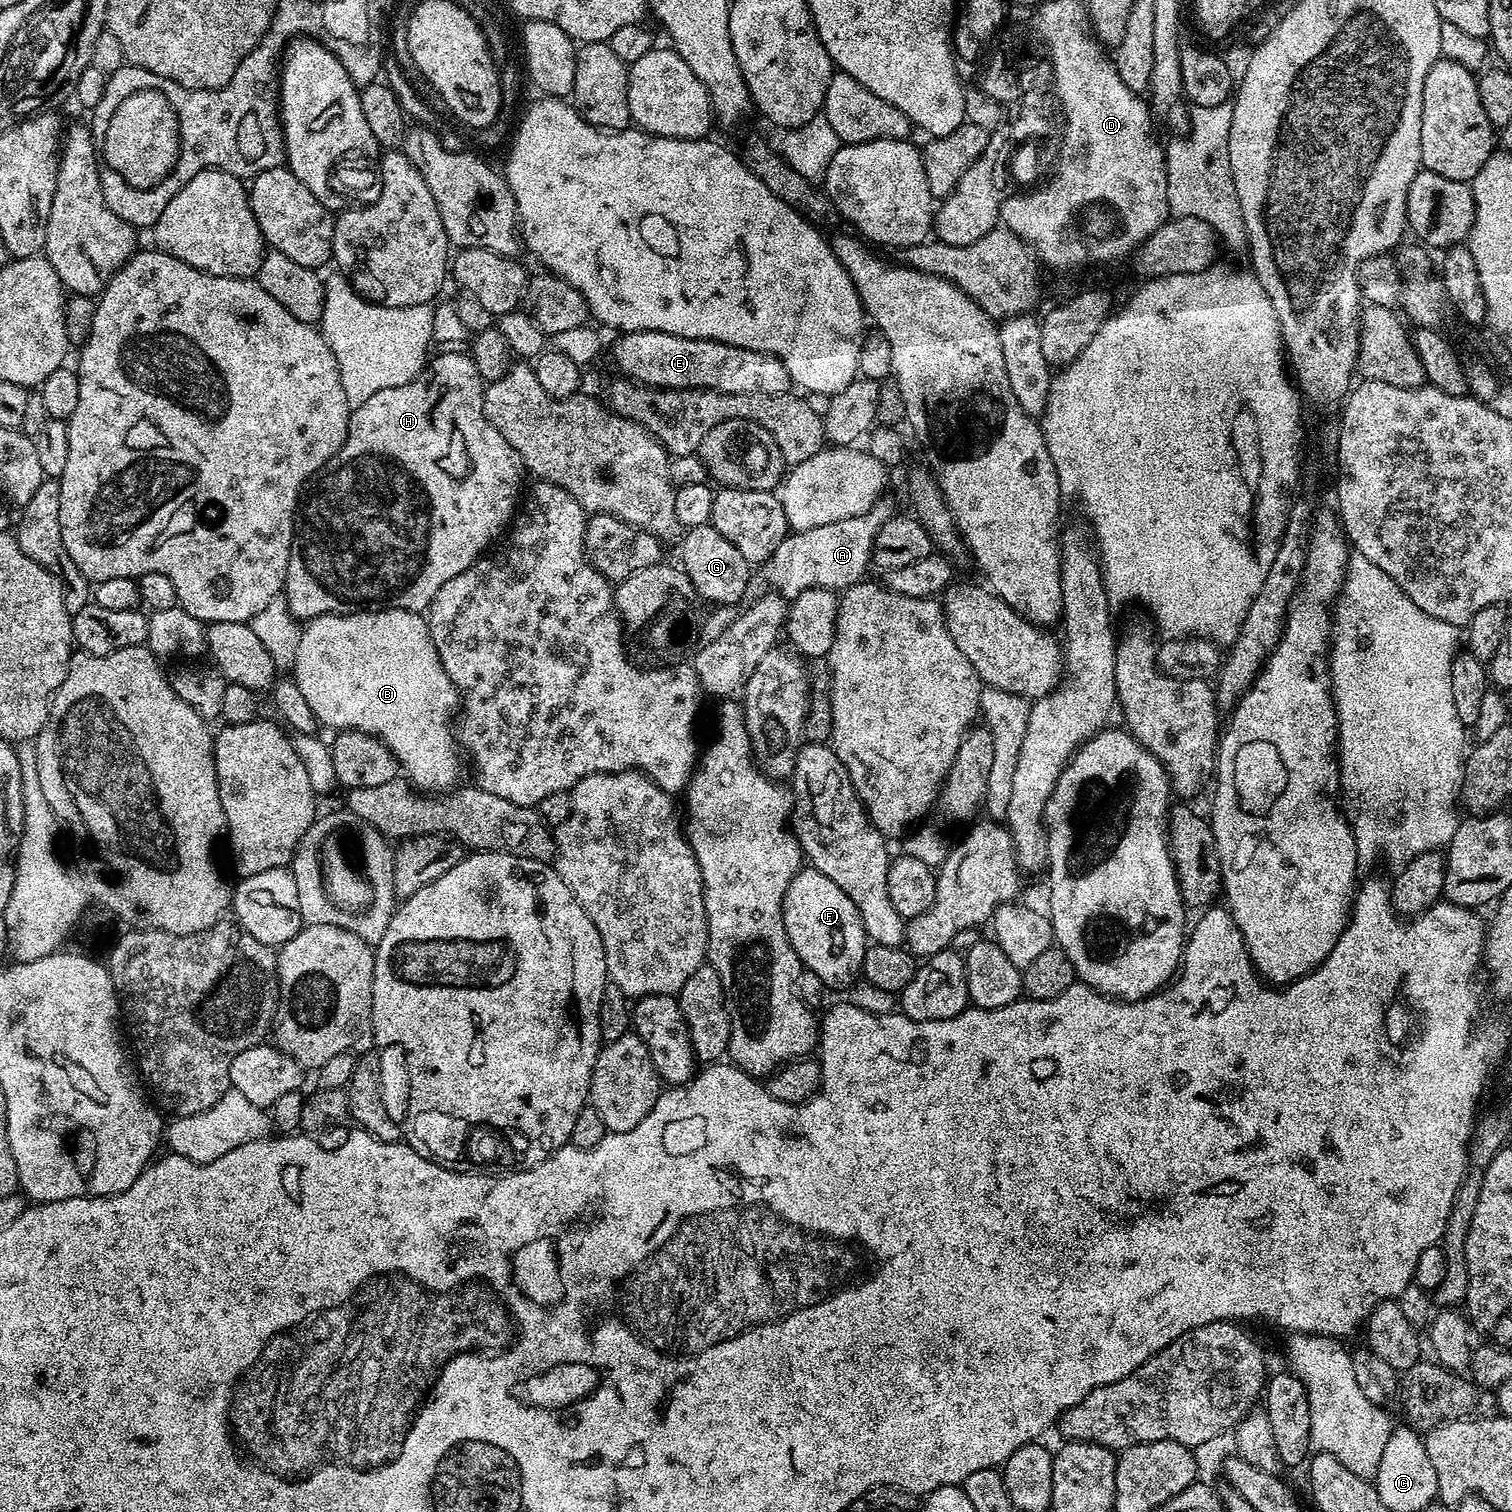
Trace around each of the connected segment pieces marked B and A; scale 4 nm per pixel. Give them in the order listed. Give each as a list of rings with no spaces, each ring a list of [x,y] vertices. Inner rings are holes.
[[[384,606],[379,610],[348,611],[352,612],[346,613],[345,616],[343,616],[345,612],[340,610],[331,612],[325,616],[316,616],[313,620],[307,621],[307,623],[303,625],[300,641],[298,642],[298,654],[294,658],[291,671],[294,673],[298,690],[302,690],[302,695],[306,698],[306,702],[310,702],[310,710],[314,710],[317,721],[319,721],[323,727],[325,724],[328,728],[336,728],[335,730],[365,732],[368,736],[377,736],[377,738],[395,754],[397,765],[402,769],[403,775],[407,777],[419,791],[425,794],[443,794],[455,789],[458,784],[456,779],[460,776],[460,756],[462,760],[462,752],[458,747],[458,740],[454,735],[453,725],[451,728],[448,723],[450,723],[451,720],[453,723],[461,699],[460,693],[456,691],[454,682],[450,682],[450,678],[438,658],[438,650],[430,638],[427,619],[419,612],[408,612],[405,608],[397,608],[395,606]]]
[[[882,498],[866,514],[854,518],[842,518],[842,522],[830,522],[826,526],[814,526],[810,530],[792,532],[774,550],[770,559],[764,561],[758,576],[769,584],[768,588],[784,600],[791,602],[802,590],[826,588],[843,590],[865,579],[864,571],[872,564],[874,534],[894,514],[894,508]]]

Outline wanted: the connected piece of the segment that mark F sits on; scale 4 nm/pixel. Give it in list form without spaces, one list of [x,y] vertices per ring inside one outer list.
[[[811,866],[801,867],[796,873],[784,895],[784,925],[801,965],[818,974],[825,989],[847,990],[856,983],[866,949],[862,918],[854,902],[850,902],[826,874]]]

